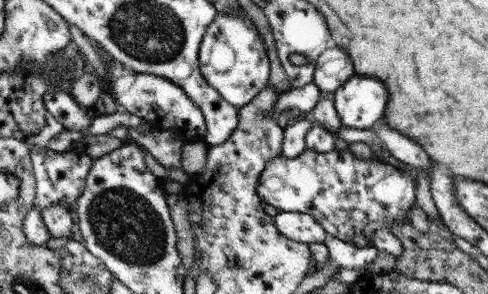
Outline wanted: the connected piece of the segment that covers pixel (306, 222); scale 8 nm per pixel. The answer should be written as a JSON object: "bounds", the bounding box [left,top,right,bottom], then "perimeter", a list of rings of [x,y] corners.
{"bounds":[274,211,328,247],"perimeter":[[[281,211],[274,218],[281,235],[312,247],[323,244],[328,235],[321,224],[306,213]]]}

